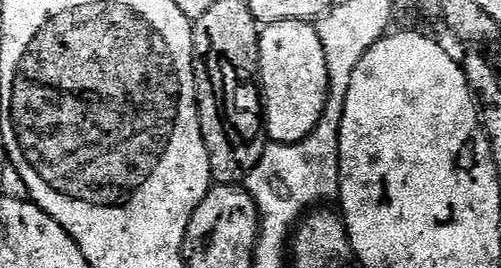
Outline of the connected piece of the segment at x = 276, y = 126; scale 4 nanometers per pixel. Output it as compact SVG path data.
M286 20L269 22L258 34L258 70L260 66L259 93L262 95L262 126L273 143L301 141L318 124L323 116L329 96L328 70L322 42L312 22Z

